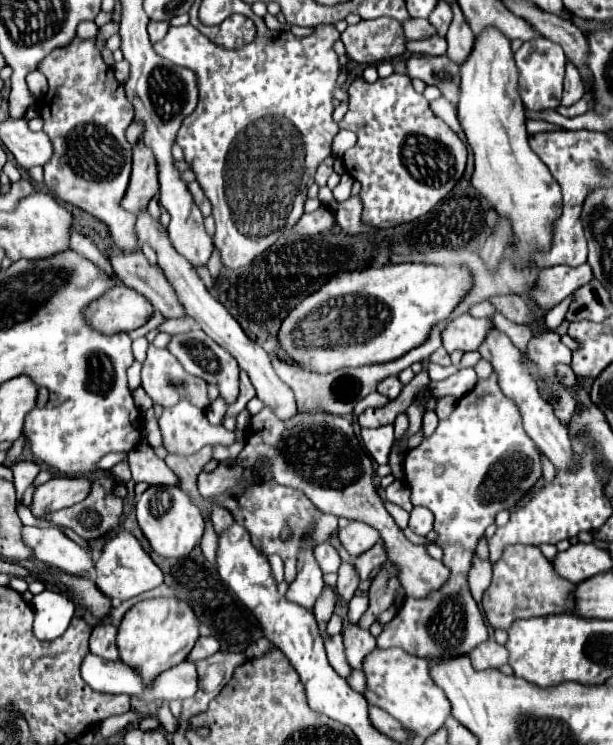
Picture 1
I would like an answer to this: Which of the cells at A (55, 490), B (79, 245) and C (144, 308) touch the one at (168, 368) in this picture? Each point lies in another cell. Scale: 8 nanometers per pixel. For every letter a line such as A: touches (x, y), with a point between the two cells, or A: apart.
A: apart
B: apart
C: apart

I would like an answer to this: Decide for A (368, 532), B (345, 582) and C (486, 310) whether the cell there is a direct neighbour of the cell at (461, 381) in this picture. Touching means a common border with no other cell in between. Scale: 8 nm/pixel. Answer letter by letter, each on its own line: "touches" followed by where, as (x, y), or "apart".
A: apart
B: apart
C: apart

